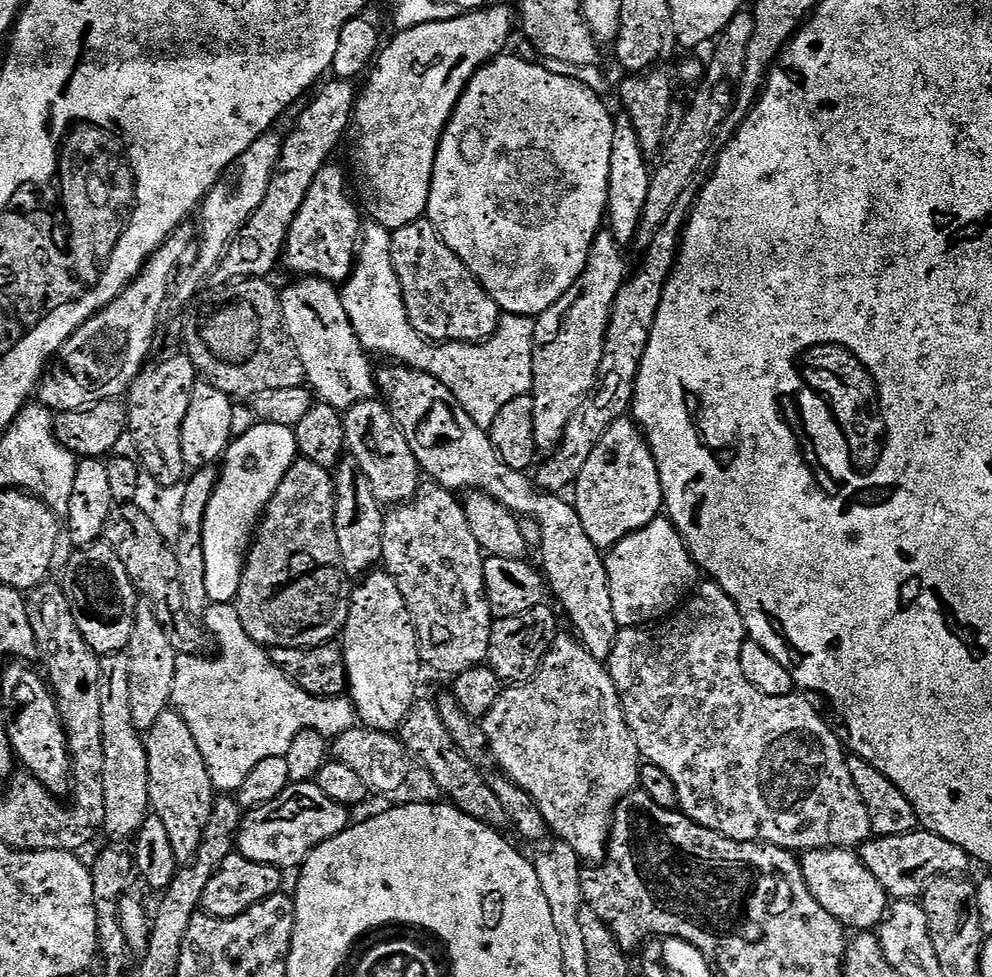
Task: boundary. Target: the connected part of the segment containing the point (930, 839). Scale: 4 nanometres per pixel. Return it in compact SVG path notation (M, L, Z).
M917 830L910 834L893 836L872 836L859 845L860 861L888 891L892 900L916 900L923 897L926 886L939 876L955 876L967 873L970 857L962 846L946 842L938 834L927 830Z

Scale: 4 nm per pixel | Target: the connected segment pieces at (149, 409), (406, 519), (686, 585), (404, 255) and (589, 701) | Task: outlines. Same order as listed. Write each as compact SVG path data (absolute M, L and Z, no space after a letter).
M180 354L158 361L153 368L145 367L126 393L128 432L136 443L135 455L143 471L149 472L162 486L177 486L185 479L182 418L186 418L186 410L190 410L190 394L197 382L198 373L191 358Z
M435 482L421 483L411 500L404 501L387 509L384 518L384 529L382 530L382 554L384 555L382 564L388 575L394 578L398 590L408 607L408 613L412 619L412 625L416 631L416 645L420 651L421 665L433 668L436 672L450 672L457 674L462 671L470 670L476 665L483 665L488 658L488 647L490 646L490 630L492 629L492 607L488 605L488 595L484 592L484 562L485 553L481 552L478 542L474 538L474 533L470 531L470 522L466 522L463 503L456 500L457 493L442 487Z
M667 518L651 520L645 528L619 540L607 553L604 565L608 571L610 598L614 602L614 618L620 628L648 626L667 617L681 607L682 601L698 584L698 579L696 580L698 565L689 554L688 547L684 545L680 532Z
M426 218L410 222L401 228L391 229L390 258L394 262L394 274L398 274L398 282L402 286L402 298L406 306L408 321L414 326L418 335L433 342L459 342L474 344L488 340L496 333L502 315L494 298L485 290L476 275L446 246L446 242L438 234L436 227Z
M557 635L556 641L550 646L550 650L546 654L546 658L542 662L542 666L535 678L529 680L526 684L514 684L505 687L499 693L493 708L483 718L482 727L484 729L484 737L488 739L488 751L491 759L494 761L494 764L496 760L497 766L500 767L497 769L507 776L508 779L513 780L522 790L526 790L526 794L530 794L530 798L536 803L538 810L542 810L542 818L554 833L555 839L566 841L580 855L581 861L588 863L589 860L592 863L589 865L599 865L610 852L610 825L612 824L612 813L616 811L616 803L625 794L633 791L639 785L640 763L642 760L640 751L636 749L632 732L629 730L628 723L624 717L624 711L620 705L620 695L614 686L611 674L608 673L605 661L594 658L594 654L590 654L585 650L584 645L580 643L575 635Z

